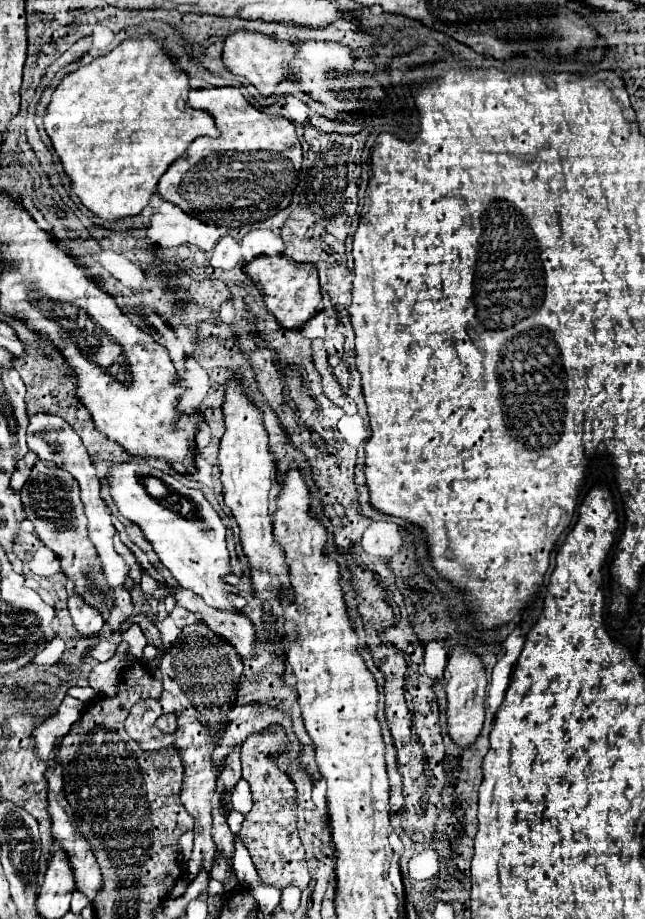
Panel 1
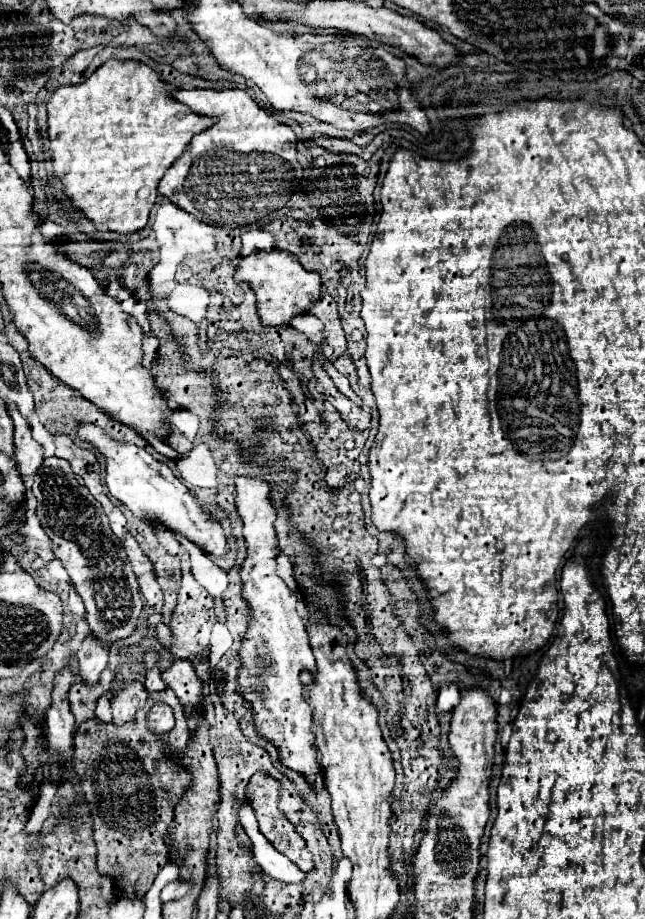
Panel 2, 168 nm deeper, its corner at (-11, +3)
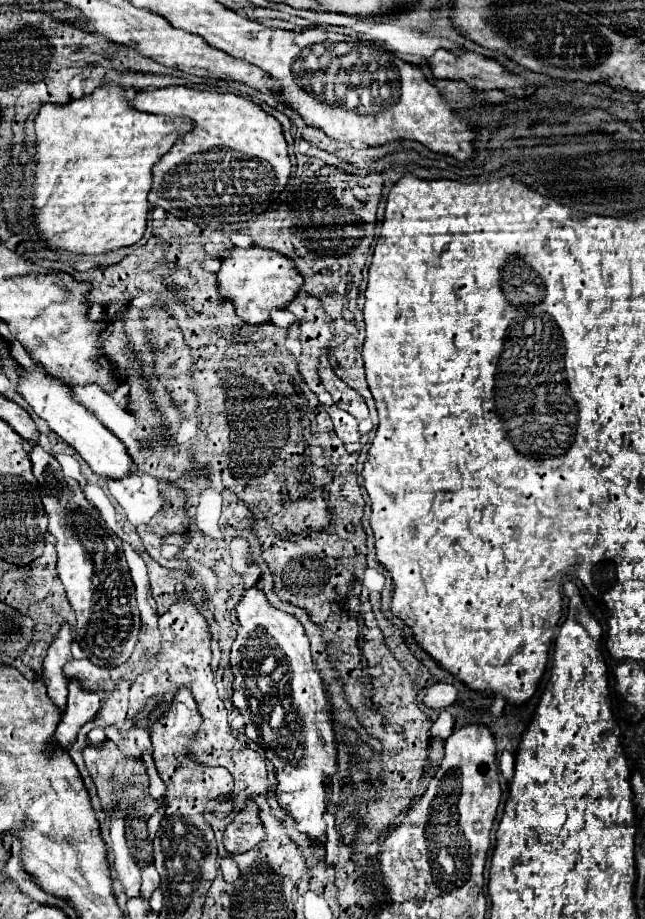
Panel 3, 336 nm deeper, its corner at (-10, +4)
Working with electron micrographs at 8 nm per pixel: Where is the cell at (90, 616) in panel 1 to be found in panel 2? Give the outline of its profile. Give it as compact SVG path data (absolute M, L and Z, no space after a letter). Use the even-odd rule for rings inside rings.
M89 634L83 640L81 650L77 652L77 662L79 662L79 678L81 682L95 686L99 682L101 672L105 670L109 660L109 652L99 646L99 642Z

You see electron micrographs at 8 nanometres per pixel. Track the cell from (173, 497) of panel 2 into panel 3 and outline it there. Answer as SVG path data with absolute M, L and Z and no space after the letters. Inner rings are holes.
M40 365L34 371L26 371L26 369L20 371L20 385L16 387L16 391L30 403L30 407L38 417L48 421L50 429L56 435L60 435L68 445L72 445L82 455L82 459L92 467L94 473L98 473L104 479L124 479L132 473L130 471L132 459L124 443L112 431L108 431L88 409L76 403L68 395L68 387L62 381L48 377Z

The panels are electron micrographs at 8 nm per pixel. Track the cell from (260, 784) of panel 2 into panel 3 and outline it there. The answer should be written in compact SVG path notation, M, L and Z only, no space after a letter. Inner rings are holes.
M246 799L244 807L232 819L232 823L224 831L224 847L230 853L244 853L258 845L266 837L266 829L258 815L256 801Z

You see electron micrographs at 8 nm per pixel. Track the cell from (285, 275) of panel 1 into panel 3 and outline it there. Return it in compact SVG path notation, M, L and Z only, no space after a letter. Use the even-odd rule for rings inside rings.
M234 247L230 257L222 259L218 271L218 285L224 299L230 299L236 307L236 315L250 325L260 325L270 321L270 313L290 305L302 289L300 273L294 267L294 259L260 247L240 249Z

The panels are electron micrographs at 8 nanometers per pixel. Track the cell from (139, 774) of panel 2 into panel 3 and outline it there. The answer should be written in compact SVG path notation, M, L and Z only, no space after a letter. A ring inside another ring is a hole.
M106 739L102 741L100 745L86 745L86 749L82 751L84 755L84 763L86 763L86 769L96 785L96 791L98 791L98 799L100 799L100 805L102 805L102 811L104 813L112 813L112 811L124 811L126 817L126 825L130 825L134 819L140 819L140 821L146 821L154 811L166 807L162 801L156 801L150 797L150 779L148 779L148 773L146 773L146 765L142 759L136 759L136 757L126 757L116 745L114 741Z

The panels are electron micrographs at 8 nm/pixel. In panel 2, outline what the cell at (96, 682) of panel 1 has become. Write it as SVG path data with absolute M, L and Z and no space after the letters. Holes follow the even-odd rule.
M121 682L121 690L113 696L111 708L113 708L113 724L123 726L127 722L133 722L135 714L145 706L149 698L149 692L139 682Z

